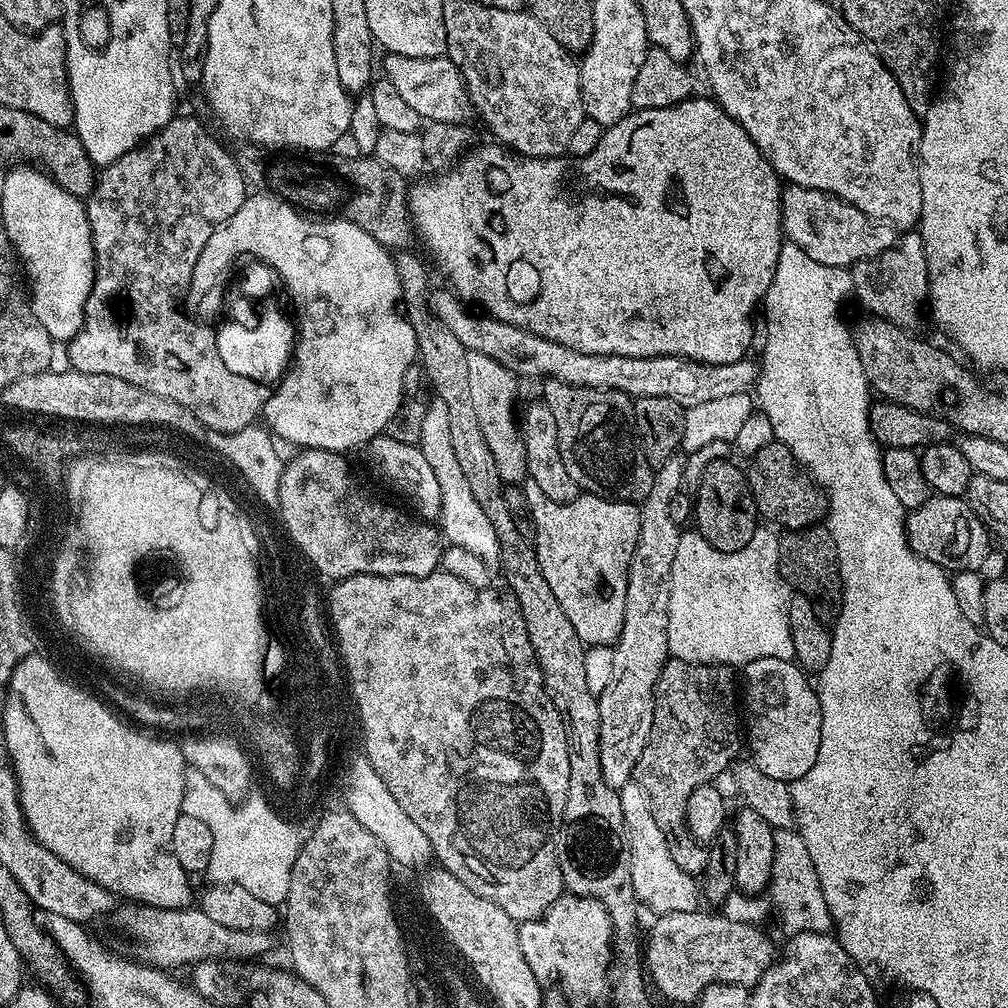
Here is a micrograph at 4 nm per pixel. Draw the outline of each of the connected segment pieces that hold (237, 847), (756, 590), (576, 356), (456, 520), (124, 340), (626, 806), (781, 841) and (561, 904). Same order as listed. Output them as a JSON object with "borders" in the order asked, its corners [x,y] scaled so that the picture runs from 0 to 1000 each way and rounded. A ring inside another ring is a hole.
{"borders":[[[[184,761],[183,763],[183,779],[181,780],[181,800],[179,805],[182,808],[192,808],[192,812],[200,812],[200,815],[204,815],[204,819],[208,819],[208,827],[212,827],[212,843],[208,843],[208,855],[206,856],[205,872],[210,877],[230,877],[230,871],[234,871],[234,855],[242,855],[242,853],[252,853],[258,851],[260,845],[276,845],[276,849],[280,853],[288,853],[293,855],[298,846],[300,836],[300,825],[297,825],[292,818],[286,813],[281,813],[264,795],[258,791],[258,788],[250,788],[245,792],[231,796],[220,788],[220,784],[216,784],[204,772],[204,768],[200,768],[200,764],[195,762]]],[[[762,522],[751,523],[744,538],[731,548],[717,548],[704,542],[689,526],[676,527],[663,578],[663,645],[670,654],[723,661],[737,661],[754,651],[787,654],[788,636],[782,616],[784,584],[774,567],[774,535],[771,529],[765,528],[765,523],[758,523]]],[[[430,285],[425,292],[425,303],[427,308],[431,308],[435,319],[438,319],[438,323],[445,325],[449,329],[450,335],[454,335],[454,339],[458,339],[458,343],[463,345],[465,349],[474,349],[482,351],[484,355],[490,355],[492,359],[506,366],[509,373],[513,375],[536,373],[535,375],[547,375],[554,379],[562,379],[565,383],[609,387],[628,395],[636,393],[669,395],[669,399],[673,399],[680,407],[692,403],[696,399],[704,399],[707,395],[718,395],[720,391],[742,389],[752,376],[752,361],[745,355],[723,361],[697,361],[692,357],[682,357],[676,353],[625,354],[617,351],[601,351],[600,353],[577,351],[573,347],[567,347],[565,343],[558,343],[554,339],[543,337],[542,334],[530,331],[521,325],[506,323],[506,319],[498,319],[489,313],[477,312],[462,304],[461,299],[457,298],[451,290],[443,285],[440,286]]],[[[432,395],[426,396],[421,407],[421,414],[417,417],[415,441],[419,450],[427,458],[432,473],[435,474],[438,486],[438,508],[435,523],[439,535],[445,541],[466,546],[467,549],[480,556],[483,561],[491,561],[496,554],[494,530],[490,530],[490,522],[486,522],[486,514],[482,514],[478,502],[474,502],[474,497],[470,495],[462,473],[458,471],[454,453],[450,450],[450,441],[446,436],[446,414],[444,414],[442,399]]],[[[172,114],[168,123],[161,125],[151,132],[150,135],[139,140],[134,147],[128,149],[125,153],[121,153],[121,157],[117,157],[112,163],[106,164],[102,168],[103,171],[98,172],[97,178],[91,184],[91,189],[85,195],[85,209],[87,212],[87,223],[91,229],[91,251],[95,253],[95,275],[91,277],[91,287],[87,293],[87,299],[83,305],[83,322],[85,322],[85,331],[81,333],[79,339],[91,339],[93,349],[91,349],[91,357],[87,359],[87,363],[83,361],[83,369],[85,371],[109,371],[113,375],[121,375],[125,379],[129,379],[138,385],[149,387],[153,391],[157,391],[166,397],[177,399],[183,405],[188,405],[198,420],[202,422],[207,429],[230,430],[240,427],[241,424],[253,422],[256,414],[261,410],[262,400],[268,392],[268,385],[265,381],[257,381],[255,377],[249,377],[244,373],[232,371],[230,367],[226,367],[220,355],[214,346],[214,338],[211,330],[198,329],[198,321],[194,324],[194,329],[190,329],[189,313],[185,312],[179,307],[181,296],[179,294],[179,258],[183,258],[183,262],[192,264],[194,259],[190,255],[190,246],[187,246],[187,242],[196,234],[196,223],[213,224],[224,219],[233,212],[236,204],[240,204],[244,193],[244,180],[240,169],[234,164],[234,156],[229,150],[225,151],[208,132],[202,128],[202,123],[198,119],[193,119],[190,115]]],[[[624,776],[614,782],[617,796],[617,812],[621,815],[621,827],[627,855],[625,871],[629,875],[629,887],[636,898],[639,897],[647,907],[660,905],[688,905],[696,893],[696,885],[692,880],[691,870],[686,869],[669,851],[665,851],[665,839],[661,835],[661,827],[653,815],[649,815],[649,807],[645,804],[645,788],[637,784],[637,780]]],[[[789,820],[772,821],[768,824],[766,876],[762,878],[760,888],[750,887],[743,891],[734,887],[725,894],[725,899],[726,912],[743,915],[754,915],[762,901],[772,905],[774,917],[782,924],[783,930],[791,929],[794,925],[824,926],[827,921],[823,899],[819,899],[819,890],[815,887],[815,875],[812,875],[812,863],[808,863],[804,843]]],[[[555,889],[532,913],[515,918],[518,946],[533,972],[556,971],[561,989],[571,992],[600,991],[605,980],[605,953],[609,948],[609,926],[605,907],[597,895],[584,889]]]]}

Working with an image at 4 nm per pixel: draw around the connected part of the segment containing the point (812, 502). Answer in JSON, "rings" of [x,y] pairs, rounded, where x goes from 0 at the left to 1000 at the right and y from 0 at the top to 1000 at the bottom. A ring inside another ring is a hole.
{"rings":[[[773,438],[758,440],[746,452],[746,461],[741,461],[740,471],[742,481],[746,487],[746,493],[750,499],[751,509],[758,512],[767,521],[775,520],[775,525],[785,526],[788,524],[804,524],[813,521],[818,515],[821,506],[821,493],[816,484],[806,475],[802,465],[797,460],[793,460],[788,454],[788,450],[780,441]]]}

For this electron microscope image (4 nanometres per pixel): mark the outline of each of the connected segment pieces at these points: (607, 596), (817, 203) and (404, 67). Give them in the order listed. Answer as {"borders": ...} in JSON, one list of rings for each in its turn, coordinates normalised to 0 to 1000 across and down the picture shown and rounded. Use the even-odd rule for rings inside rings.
{"borders":[[[[521,475],[518,483],[523,507],[532,519],[530,543],[534,562],[538,562],[538,569],[546,580],[546,585],[550,585],[550,593],[554,593],[554,601],[562,605],[562,613],[565,613],[565,621],[569,621],[576,639],[610,640],[617,625],[617,609],[621,609],[621,577],[625,554],[633,538],[634,503],[621,496],[602,496],[586,490],[573,490],[559,500],[550,498],[550,494],[542,494],[542,490],[538,490],[538,485],[534,483],[534,478]]],[[[783,182],[776,190],[776,224],[779,235],[790,242],[808,260],[815,260],[815,264],[844,267],[852,258],[886,246],[891,237],[890,227],[884,222],[865,218],[855,208],[843,204],[835,196],[825,194],[822,190],[808,188],[800,185]]],[[[382,55],[380,74],[395,88],[395,94],[422,120],[460,121],[465,117],[464,86],[456,76],[450,61],[443,55],[429,58]]]]}

